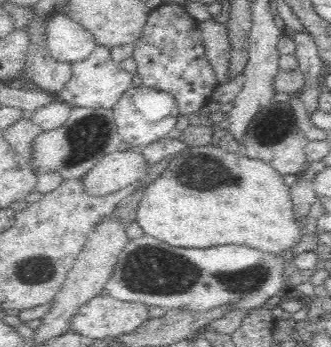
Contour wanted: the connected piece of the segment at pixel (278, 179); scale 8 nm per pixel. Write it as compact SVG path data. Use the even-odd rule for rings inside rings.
M215 143L205 146L185 146L180 152L176 153L173 163L167 165L167 169L161 173L159 179L155 181L148 181L149 185L144 187L143 199L139 202L136 211L136 221L143 228L143 232L150 237L158 239L163 243L167 243L172 247L181 247L184 249L207 249L207 247L217 247L221 243L229 245L239 245L241 247L249 247L250 249L257 249L262 253L271 253L272 255L283 255L285 251L294 251L304 239L306 229L303 223L298 223L295 220L295 210L293 210L293 202L291 202L290 187L286 185L281 175L273 170L269 163L264 163L259 159L249 159L244 152L227 152L219 148Z

